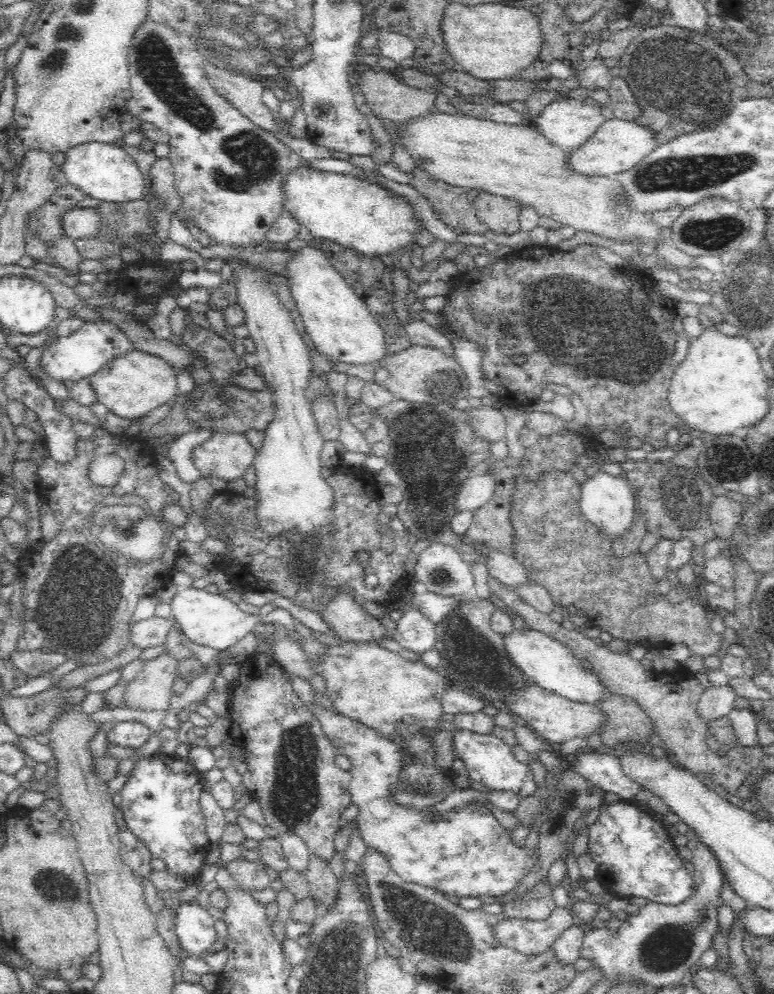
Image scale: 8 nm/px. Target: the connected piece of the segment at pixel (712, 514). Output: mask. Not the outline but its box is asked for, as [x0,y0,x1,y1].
[708,493,743,538]

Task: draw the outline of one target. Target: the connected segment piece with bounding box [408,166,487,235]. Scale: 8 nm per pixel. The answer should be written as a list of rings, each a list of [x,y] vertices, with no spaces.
[[[417,166],[408,183],[429,200],[435,214],[447,226],[462,228],[462,235],[484,235],[487,231],[486,226],[476,217],[475,200],[478,189],[454,187],[430,179]]]

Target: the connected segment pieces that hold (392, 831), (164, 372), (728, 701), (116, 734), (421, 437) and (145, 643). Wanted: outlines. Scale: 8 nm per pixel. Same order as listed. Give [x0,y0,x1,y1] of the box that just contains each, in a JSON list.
[[302,702,539,898],[86,349,176,420],[697,685,736,724],[107,722,152,750],[372,399,492,552],[129,615,172,648]]

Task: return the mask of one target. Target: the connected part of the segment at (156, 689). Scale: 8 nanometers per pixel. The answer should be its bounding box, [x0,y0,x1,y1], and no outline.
[123,652,179,711]

